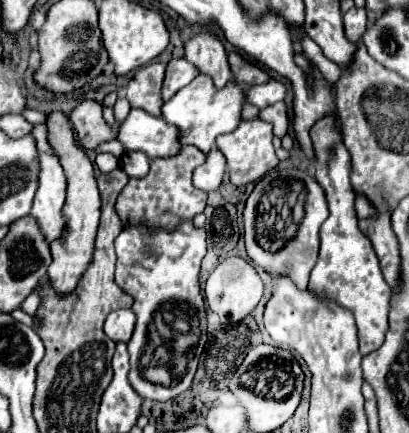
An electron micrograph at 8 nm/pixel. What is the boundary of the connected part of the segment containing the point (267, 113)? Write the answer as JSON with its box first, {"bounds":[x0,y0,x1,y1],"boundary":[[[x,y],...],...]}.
{"bounds":[258,102,288,138],"boundary":[[[276,102],[276,104],[260,110],[258,118],[270,122],[274,126],[274,136],[278,136],[278,138],[282,138],[288,132],[288,114],[286,114],[284,102]]]}

